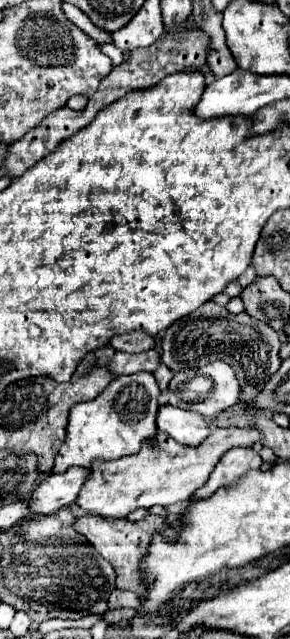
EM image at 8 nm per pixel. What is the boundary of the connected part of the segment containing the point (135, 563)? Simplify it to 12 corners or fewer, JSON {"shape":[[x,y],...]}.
{"shape":[[84,514],[74,528],[116,570],[116,588],[146,596],[142,560],[164,516],[140,522]]}

